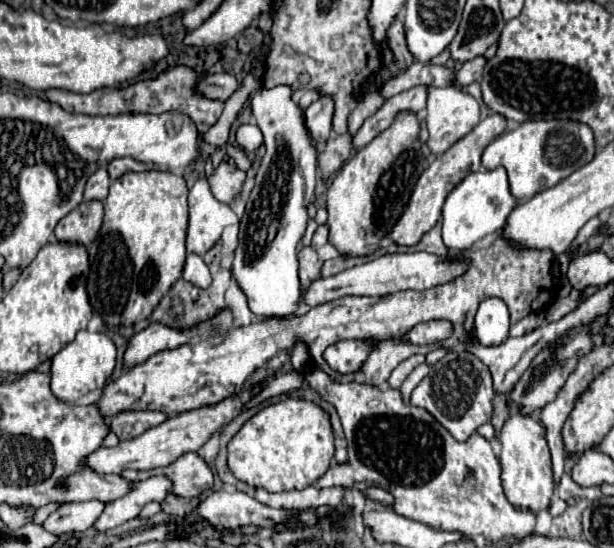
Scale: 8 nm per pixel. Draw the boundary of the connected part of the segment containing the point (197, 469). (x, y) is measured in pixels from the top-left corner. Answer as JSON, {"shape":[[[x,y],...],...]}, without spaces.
{"shape":[[[187,452],[187,454],[179,456],[173,464],[163,466],[163,468],[153,468],[147,472],[137,472],[137,470],[123,472],[123,476],[131,482],[139,482],[139,480],[145,480],[145,478],[157,476],[157,474],[167,476],[175,484],[175,494],[183,496],[183,498],[199,496],[201,492],[205,492],[213,486],[211,468],[195,452]]]}

